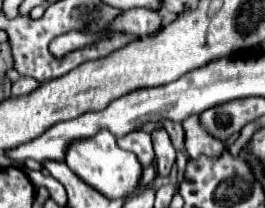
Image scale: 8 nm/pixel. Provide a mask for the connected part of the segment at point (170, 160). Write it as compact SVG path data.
M159 129L159 131L153 131L151 133L153 137L153 149L155 149L155 155L159 159L159 175L161 177L167 177L173 163L175 163L175 149L171 145L171 139L169 135L165 133L165 129Z

